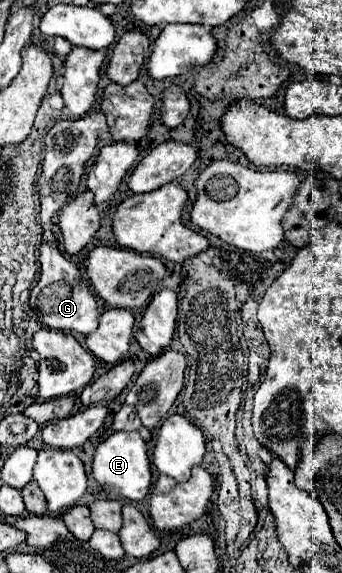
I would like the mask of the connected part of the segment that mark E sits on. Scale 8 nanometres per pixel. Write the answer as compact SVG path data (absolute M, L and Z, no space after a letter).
M127 431L113 433L95 451L93 477L97 479L101 487L111 487L123 499L131 499L131 501L145 499L145 495L151 491L151 485L153 485L147 443L135 431L133 433L127 433Z

